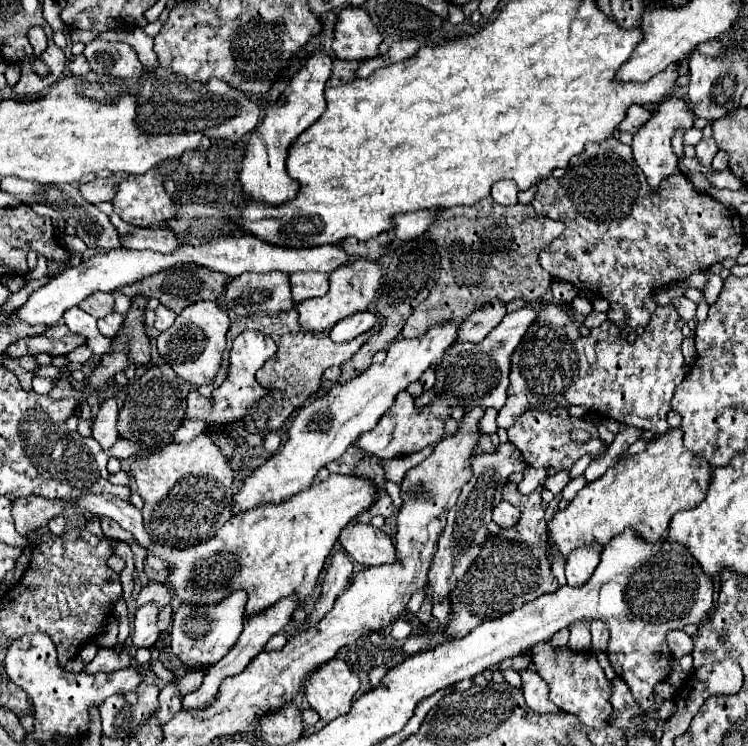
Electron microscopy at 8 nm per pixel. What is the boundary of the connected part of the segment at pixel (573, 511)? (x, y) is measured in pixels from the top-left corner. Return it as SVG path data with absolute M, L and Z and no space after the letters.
M670 428L668 432L650 440L646 450L622 458L616 466L606 470L602 478L582 488L566 510L556 512L554 518L548 522L548 542L556 542L558 550L564 556L568 556L578 546L586 546L592 542L606 544L626 528L634 528L648 542L656 542L666 534L668 524L676 512L684 508L694 508L706 498L710 480L712 480L712 466L704 458L698 458L692 450L686 450L686 446L682 444L682 428Z

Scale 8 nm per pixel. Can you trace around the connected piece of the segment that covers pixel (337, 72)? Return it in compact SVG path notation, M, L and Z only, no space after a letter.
M334 60L334 70L332 70L332 78L328 82L328 86L336 84L334 80L354 80L356 78L356 70L358 70L358 62L342 62L342 60Z

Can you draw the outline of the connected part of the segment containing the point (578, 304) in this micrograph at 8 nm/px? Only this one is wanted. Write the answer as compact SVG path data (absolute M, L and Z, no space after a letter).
M576 296L572 302L570 302L570 306L576 310L576 312L580 312L580 314L584 314L584 316L588 316L590 312L592 312L592 304L590 304L590 300L586 298L586 296Z

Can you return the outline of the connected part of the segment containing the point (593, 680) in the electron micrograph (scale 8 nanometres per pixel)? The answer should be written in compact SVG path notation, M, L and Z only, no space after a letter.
M540 642L538 646L532 646L530 652L534 656L532 666L550 686L550 700L560 710L576 714L582 720L582 724L590 728L608 726L612 714L612 706L610 706L612 688L610 688L610 680L604 676L602 668L598 666L594 652L590 650L576 652L568 644L554 648L550 642Z

